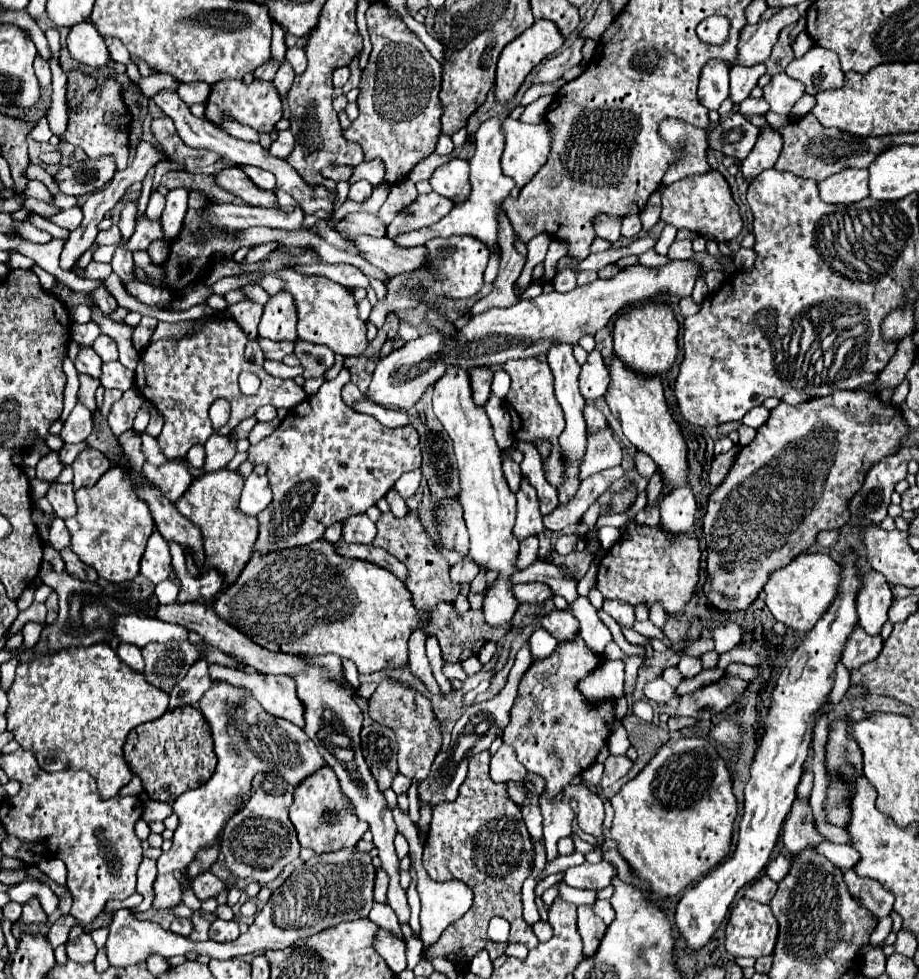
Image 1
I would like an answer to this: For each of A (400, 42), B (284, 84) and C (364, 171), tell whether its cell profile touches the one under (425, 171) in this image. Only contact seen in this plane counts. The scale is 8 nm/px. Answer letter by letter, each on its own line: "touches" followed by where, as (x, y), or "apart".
A: touches (419, 162)
B: apart
C: apart

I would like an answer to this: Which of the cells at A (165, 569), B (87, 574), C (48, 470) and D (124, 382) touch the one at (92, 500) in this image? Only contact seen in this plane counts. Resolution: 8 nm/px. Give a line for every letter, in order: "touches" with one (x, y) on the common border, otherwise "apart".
A: touches (144, 551)
B: touches (84, 562)
C: apart
D: apart

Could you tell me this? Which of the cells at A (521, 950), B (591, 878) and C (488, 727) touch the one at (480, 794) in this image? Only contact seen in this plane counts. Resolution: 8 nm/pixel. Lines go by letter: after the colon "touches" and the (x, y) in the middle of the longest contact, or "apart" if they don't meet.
A: touches (520, 942)
B: apart
C: touches (463, 781)

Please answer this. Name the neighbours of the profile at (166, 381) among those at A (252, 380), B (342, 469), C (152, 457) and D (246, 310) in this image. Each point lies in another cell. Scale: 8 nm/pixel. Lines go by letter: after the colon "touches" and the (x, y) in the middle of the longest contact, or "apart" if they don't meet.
A: touches (239, 386)
B: touches (299, 403)
C: touches (161, 449)
D: touches (240, 326)

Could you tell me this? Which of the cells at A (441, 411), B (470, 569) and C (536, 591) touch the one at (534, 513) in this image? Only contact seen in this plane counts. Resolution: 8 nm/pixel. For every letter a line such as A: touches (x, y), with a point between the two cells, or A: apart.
A: touches (514, 520)
B: apart
C: apart

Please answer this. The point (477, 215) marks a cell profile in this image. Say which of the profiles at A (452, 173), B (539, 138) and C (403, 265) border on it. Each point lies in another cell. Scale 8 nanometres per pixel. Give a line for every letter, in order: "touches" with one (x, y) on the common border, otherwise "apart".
A: touches (469, 182)
B: touches (502, 152)
C: touches (406, 246)

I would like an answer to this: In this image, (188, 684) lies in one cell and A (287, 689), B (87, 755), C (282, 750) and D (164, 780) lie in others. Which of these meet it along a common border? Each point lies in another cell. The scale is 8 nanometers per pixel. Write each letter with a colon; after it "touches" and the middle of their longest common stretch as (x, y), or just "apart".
A: touches (209, 674)
B: touches (168, 701)
C: touches (204, 694)
D: touches (183, 706)

